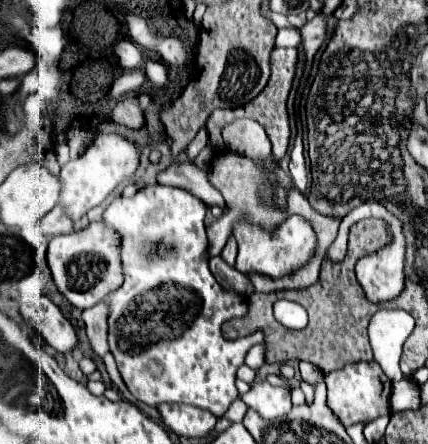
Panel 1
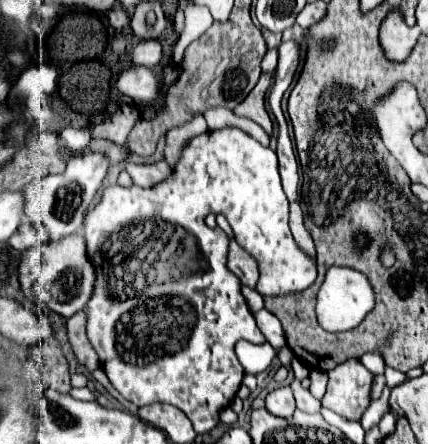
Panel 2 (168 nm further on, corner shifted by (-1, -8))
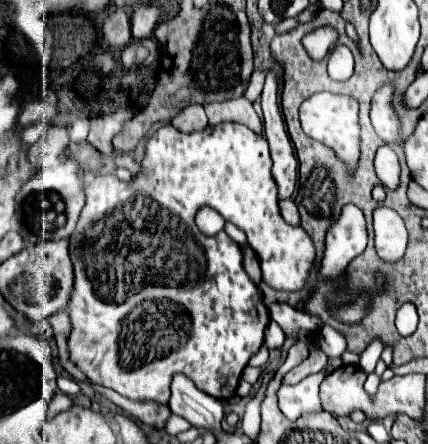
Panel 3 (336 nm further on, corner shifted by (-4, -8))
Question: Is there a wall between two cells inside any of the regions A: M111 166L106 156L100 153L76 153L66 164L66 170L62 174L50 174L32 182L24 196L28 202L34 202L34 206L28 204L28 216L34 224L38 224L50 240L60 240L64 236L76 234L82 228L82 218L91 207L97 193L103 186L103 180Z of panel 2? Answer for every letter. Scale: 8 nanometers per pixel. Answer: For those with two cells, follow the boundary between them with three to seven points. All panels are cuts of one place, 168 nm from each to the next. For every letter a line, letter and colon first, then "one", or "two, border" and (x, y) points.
A: one

